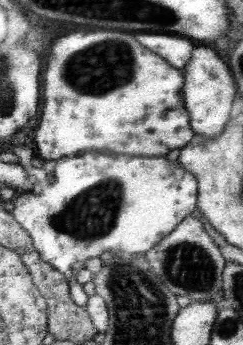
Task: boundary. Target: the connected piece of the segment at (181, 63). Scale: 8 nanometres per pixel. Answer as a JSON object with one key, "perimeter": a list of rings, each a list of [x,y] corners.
{"perimeter":[[[137,34],[139,42],[143,42],[149,50],[162,55],[171,66],[184,70],[194,54],[193,44],[181,36],[167,34]]]}

